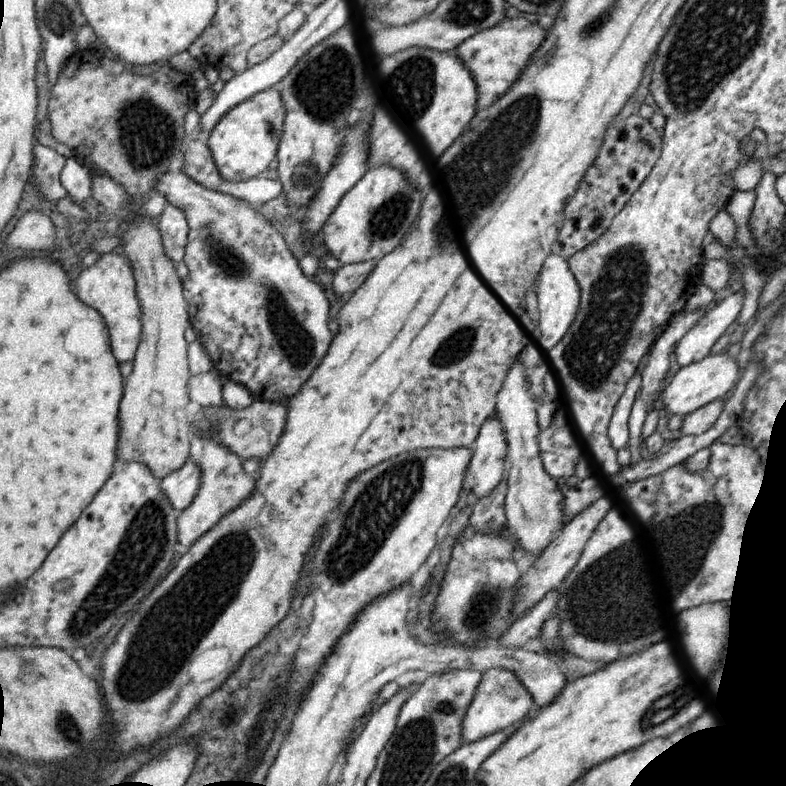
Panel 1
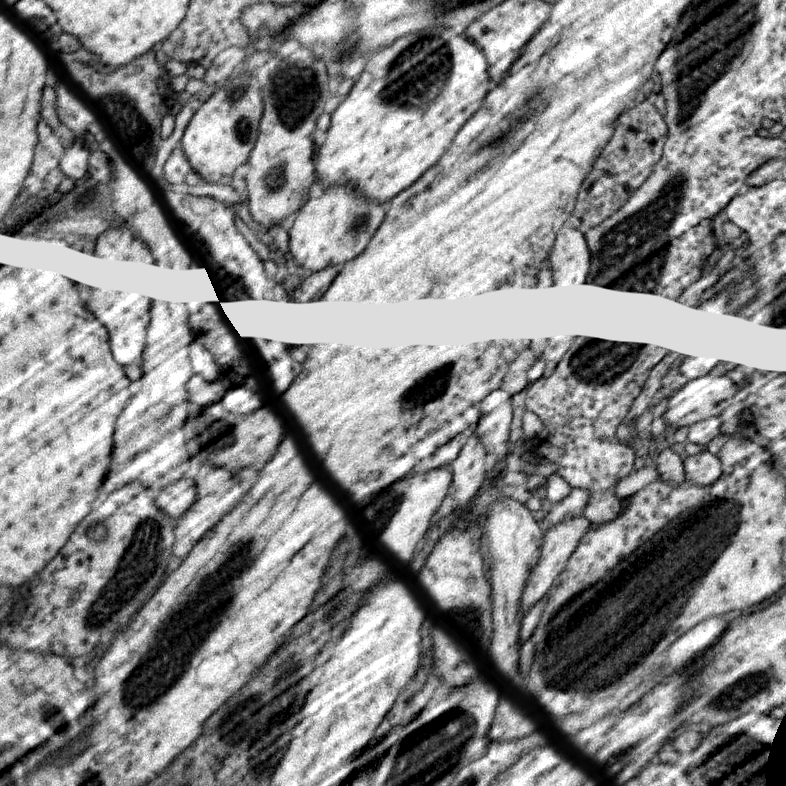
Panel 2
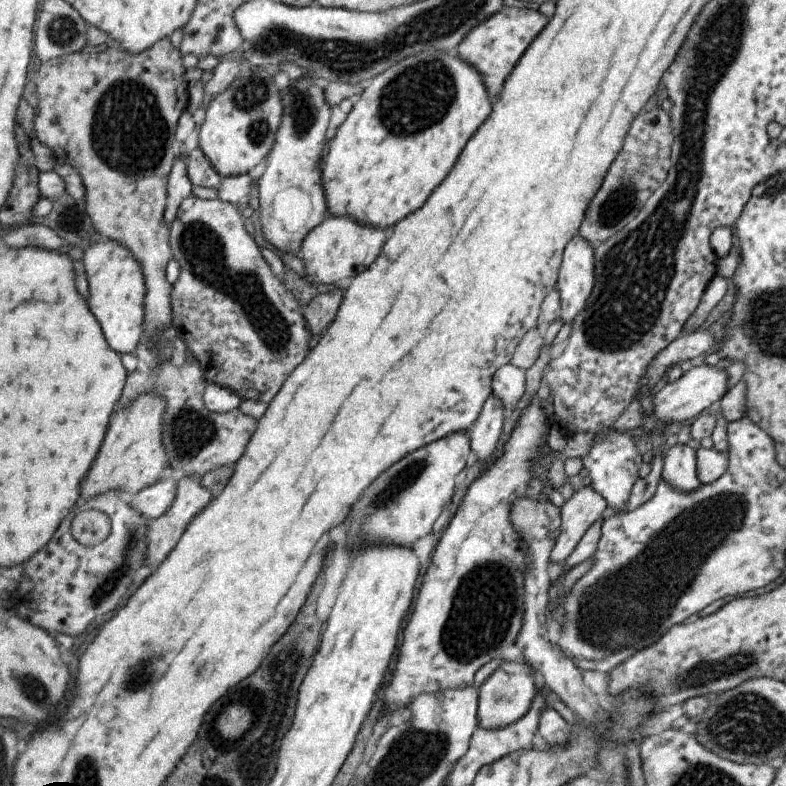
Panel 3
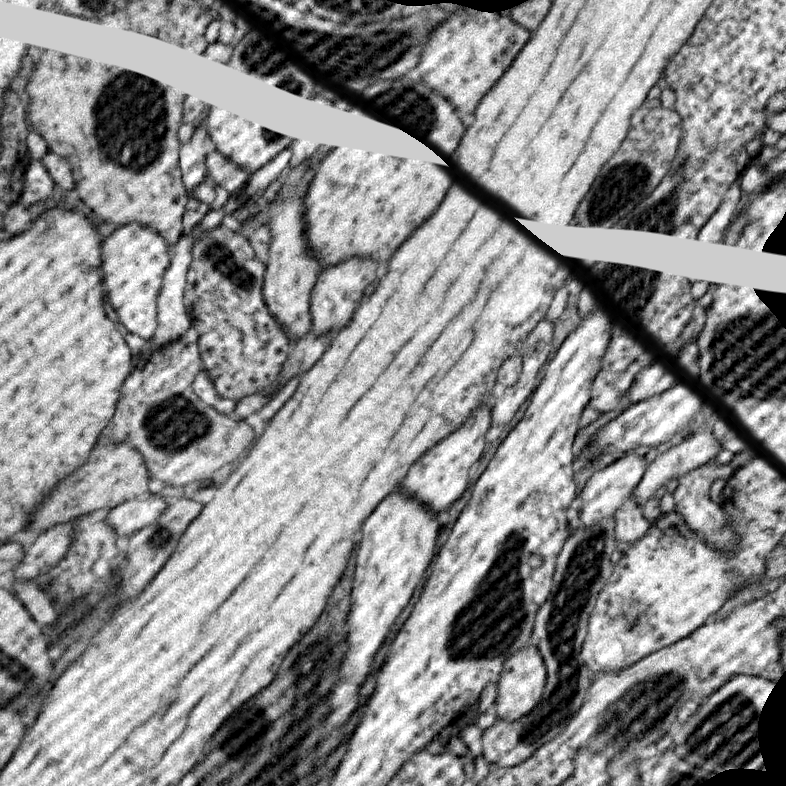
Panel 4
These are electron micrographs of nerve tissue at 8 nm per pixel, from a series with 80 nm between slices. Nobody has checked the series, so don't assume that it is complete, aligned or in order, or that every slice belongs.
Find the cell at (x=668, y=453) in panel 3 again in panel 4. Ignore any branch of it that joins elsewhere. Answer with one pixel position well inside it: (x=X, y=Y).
(x=692, y=493)

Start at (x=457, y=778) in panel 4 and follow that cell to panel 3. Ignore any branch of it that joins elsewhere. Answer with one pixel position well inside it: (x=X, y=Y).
(x=412, y=762)

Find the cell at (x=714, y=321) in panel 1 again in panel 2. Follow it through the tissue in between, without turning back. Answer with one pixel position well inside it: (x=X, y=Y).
(x=695, y=367)

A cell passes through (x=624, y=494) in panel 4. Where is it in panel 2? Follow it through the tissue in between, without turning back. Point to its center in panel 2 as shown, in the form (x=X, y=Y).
(x=561, y=544)

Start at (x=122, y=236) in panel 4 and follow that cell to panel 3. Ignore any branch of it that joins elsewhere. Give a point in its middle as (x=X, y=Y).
(x=118, y=289)

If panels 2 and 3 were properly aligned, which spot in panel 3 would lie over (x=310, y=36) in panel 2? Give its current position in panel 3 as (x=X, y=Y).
(x=319, y=46)

